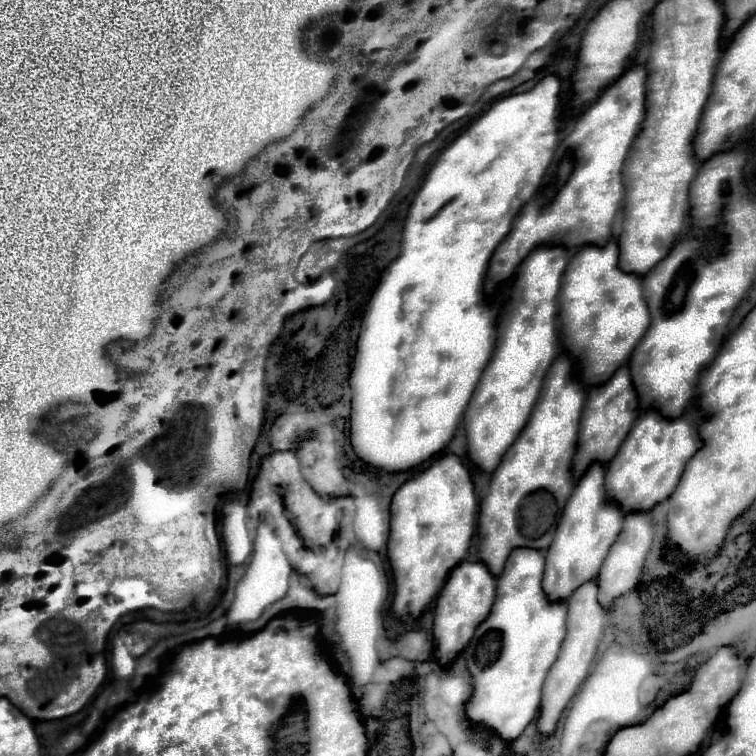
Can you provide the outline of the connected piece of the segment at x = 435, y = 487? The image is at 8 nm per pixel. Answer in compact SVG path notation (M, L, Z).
M443 455L427 469L405 481L391 501L391 533L387 557L395 577L393 613L411 621L435 599L449 569L465 559L475 525L475 485L467 463L459 455Z

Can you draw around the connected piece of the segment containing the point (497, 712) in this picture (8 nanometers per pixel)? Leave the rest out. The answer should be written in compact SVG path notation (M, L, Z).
M513 549L497 579L497 597L491 613L479 623L471 643L463 651L475 679L467 717L477 725L495 729L505 741L517 739L533 721L547 671L555 663L565 639L567 601L547 599L541 587L543 571L545 553L541 549Z

